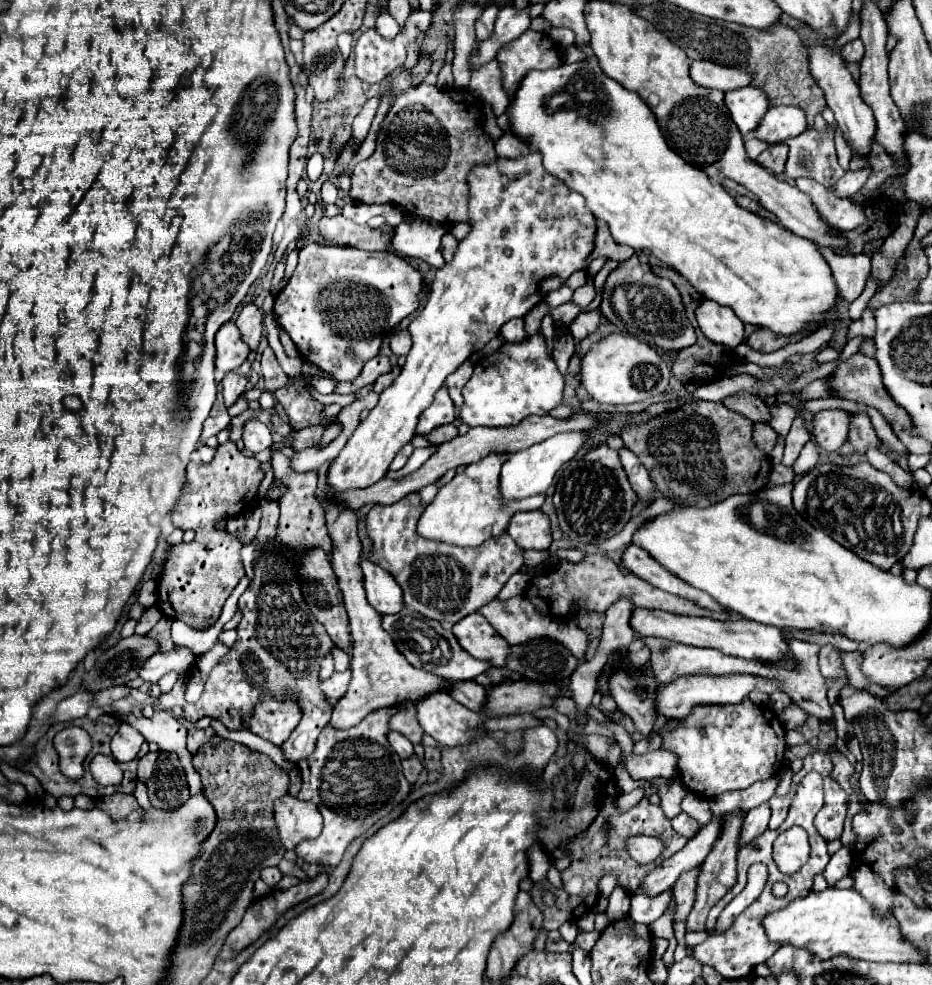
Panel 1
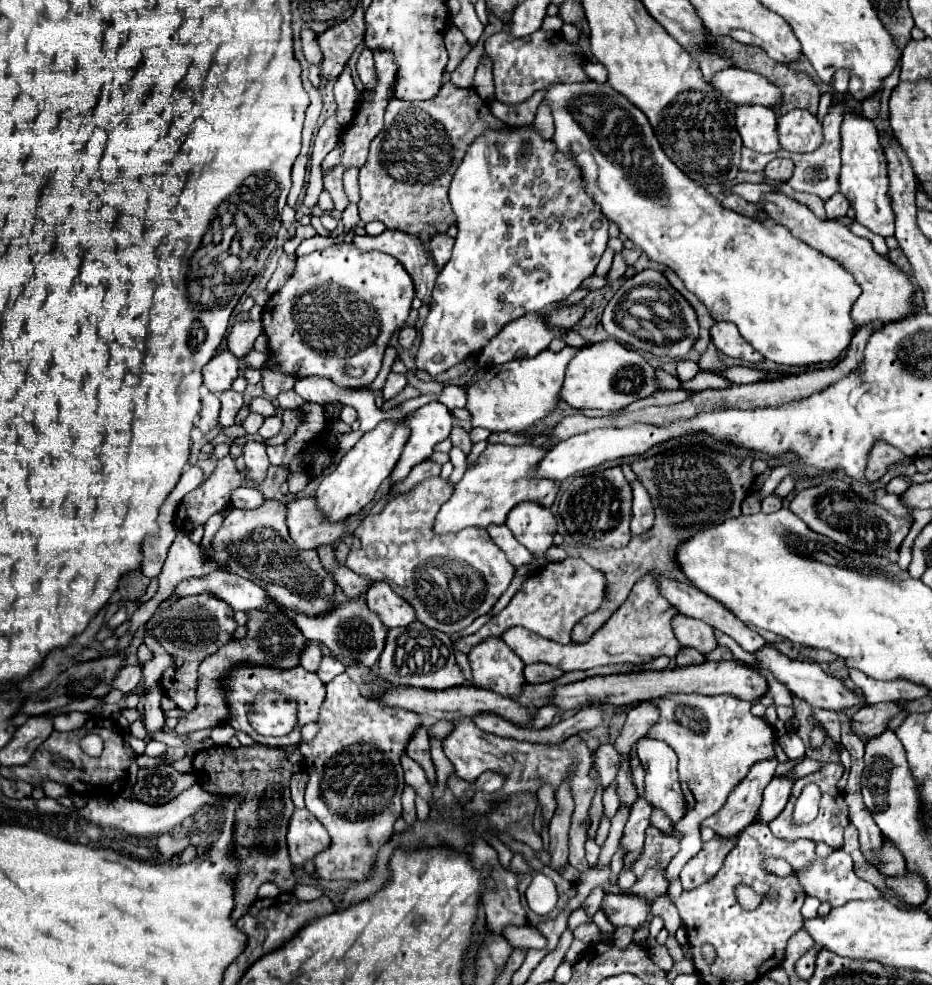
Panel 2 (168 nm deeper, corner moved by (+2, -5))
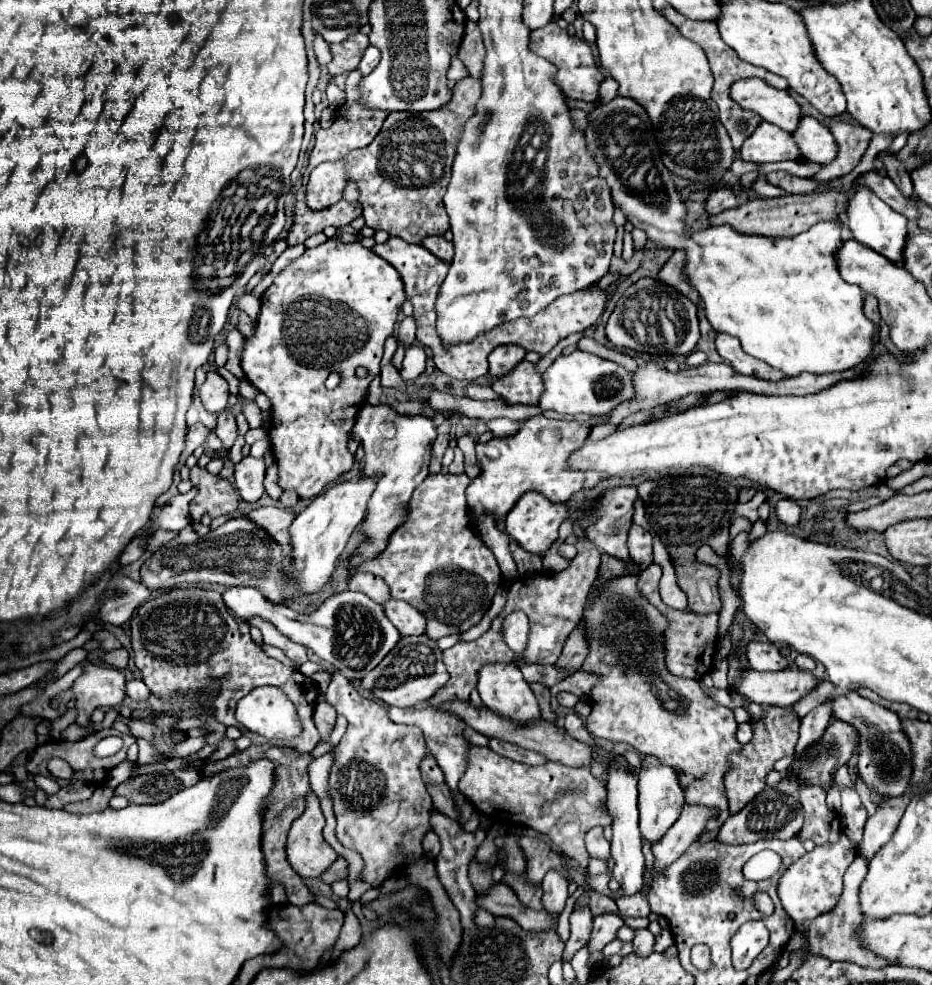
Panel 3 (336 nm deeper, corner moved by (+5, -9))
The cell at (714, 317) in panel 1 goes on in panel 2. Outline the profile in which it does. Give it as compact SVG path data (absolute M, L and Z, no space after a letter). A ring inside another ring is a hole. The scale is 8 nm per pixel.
M716 322L714 324L712 342L720 352L724 352L730 358L740 358L740 360L746 360L746 362L752 362L752 364L758 364L758 362L766 360L746 340L742 340L742 334L730 322Z

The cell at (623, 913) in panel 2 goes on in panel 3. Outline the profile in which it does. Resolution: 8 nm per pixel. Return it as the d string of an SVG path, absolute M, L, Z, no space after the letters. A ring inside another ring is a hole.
M601 914L601 916L593 918L593 934L591 934L591 940L589 940L589 950L591 950L589 966L603 960L603 954L601 954L603 946L617 938L617 930L623 924L625 924L623 918L619 918L617 914Z

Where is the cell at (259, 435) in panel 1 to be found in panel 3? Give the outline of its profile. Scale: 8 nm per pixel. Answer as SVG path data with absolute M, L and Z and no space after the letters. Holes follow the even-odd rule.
M245 456L239 464L235 464L235 486L243 500L257 502L263 496L265 492L263 478L265 478L263 458Z

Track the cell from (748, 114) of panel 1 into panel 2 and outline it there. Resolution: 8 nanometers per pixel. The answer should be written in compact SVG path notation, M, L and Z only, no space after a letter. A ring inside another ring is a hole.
M738 106L736 108L736 128L742 136L746 148L770 154L778 152L782 146L778 142L778 116L764 106Z

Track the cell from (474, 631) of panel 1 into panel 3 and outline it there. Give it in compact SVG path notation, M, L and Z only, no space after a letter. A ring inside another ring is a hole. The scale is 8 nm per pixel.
M485 664L479 670L477 690L485 706L521 724L539 718L539 704L515 664Z

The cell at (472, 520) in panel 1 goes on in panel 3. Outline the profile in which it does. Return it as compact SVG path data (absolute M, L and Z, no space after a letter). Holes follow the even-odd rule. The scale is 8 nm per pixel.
M545 416L529 418L521 424L521 430L507 438L493 438L476 446L477 464L481 474L467 486L467 514L469 518L481 518L489 514L493 520L505 520L507 512L525 492L539 492L551 502L567 502L571 494L583 488L583 474L567 470L567 456L577 450L589 436L589 422L565 422L549 420Z

